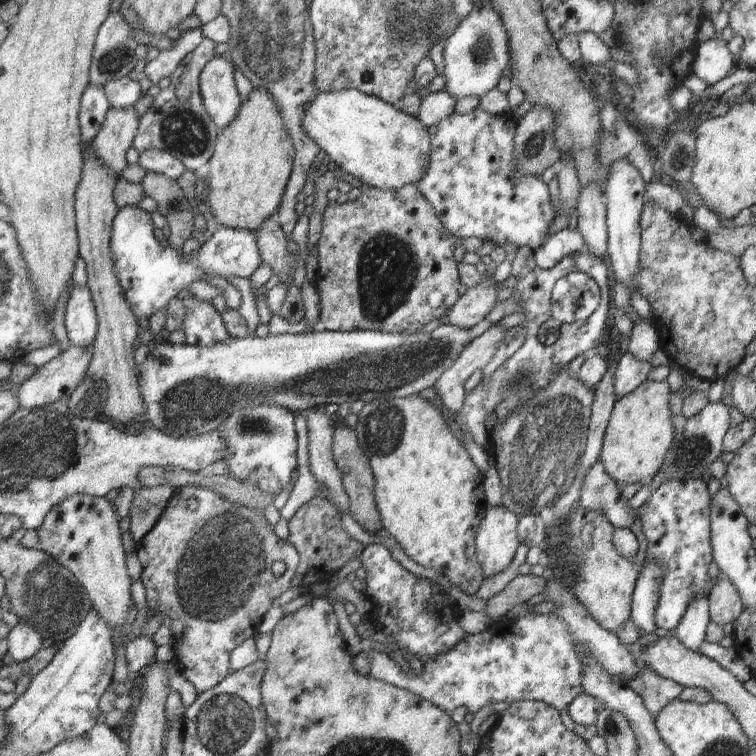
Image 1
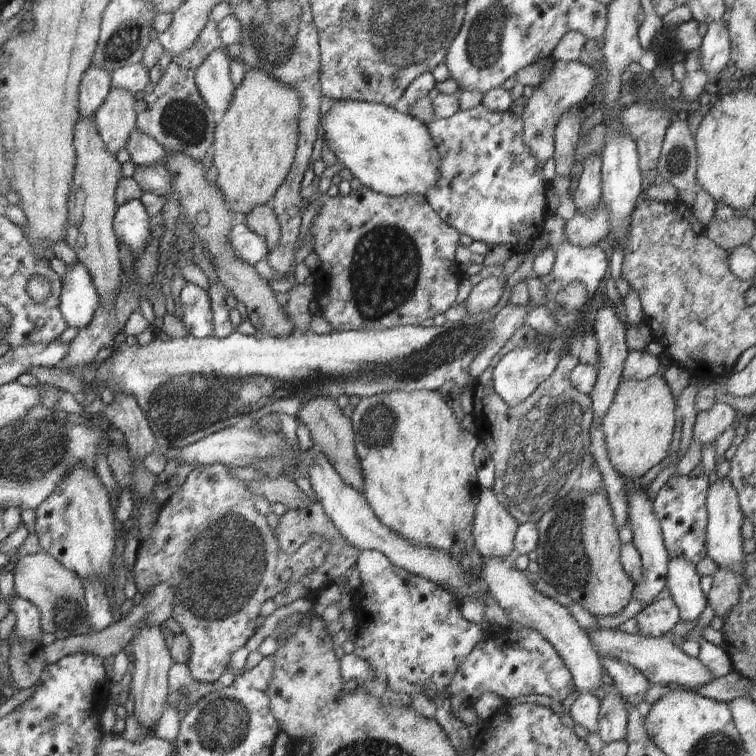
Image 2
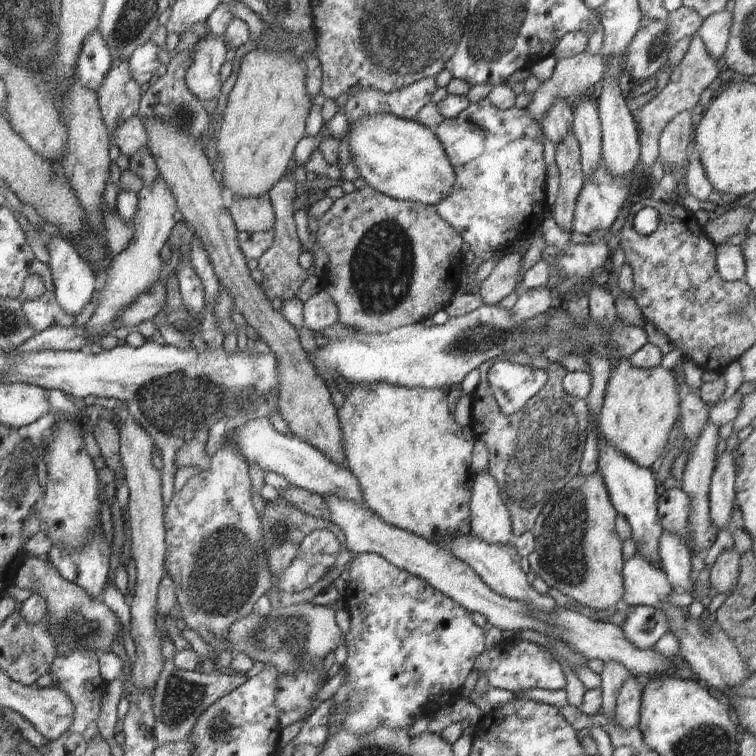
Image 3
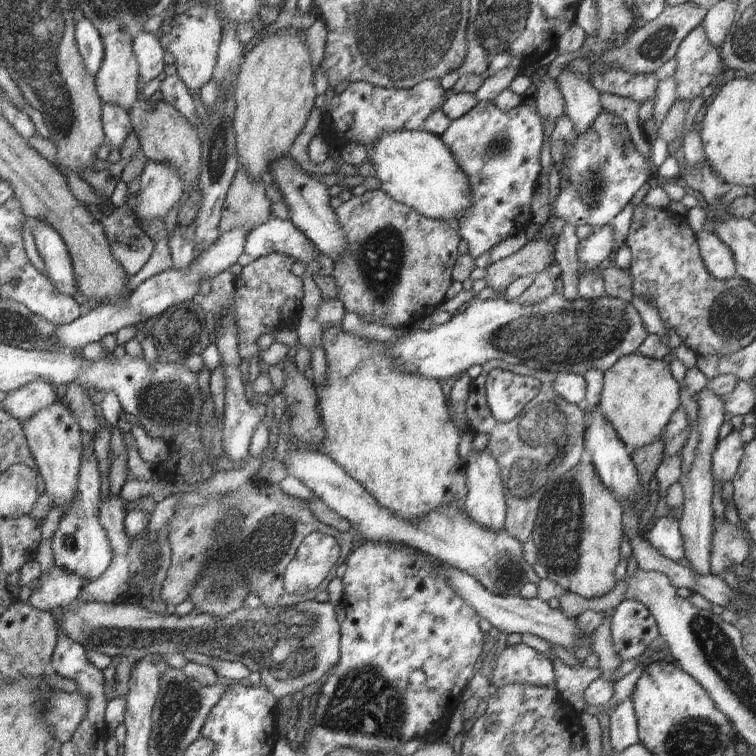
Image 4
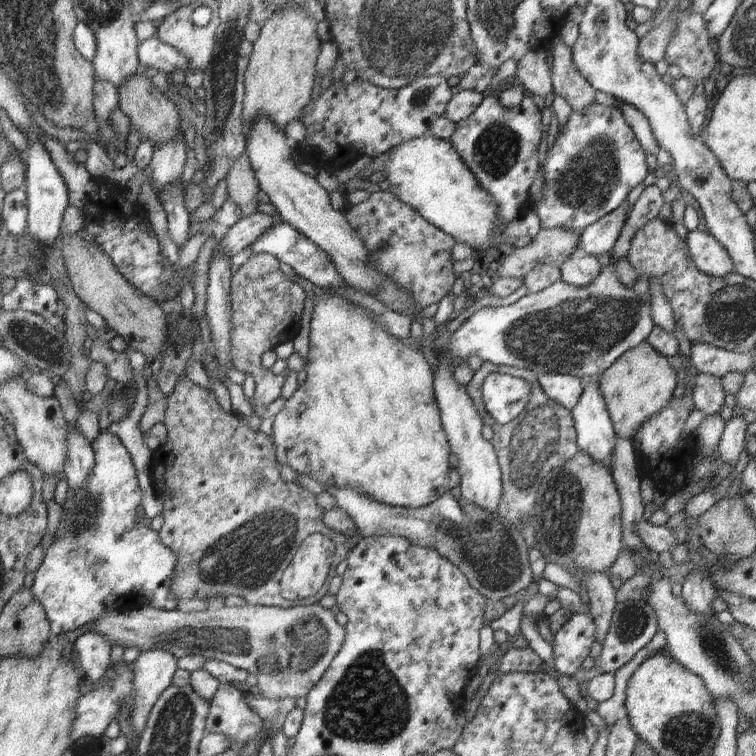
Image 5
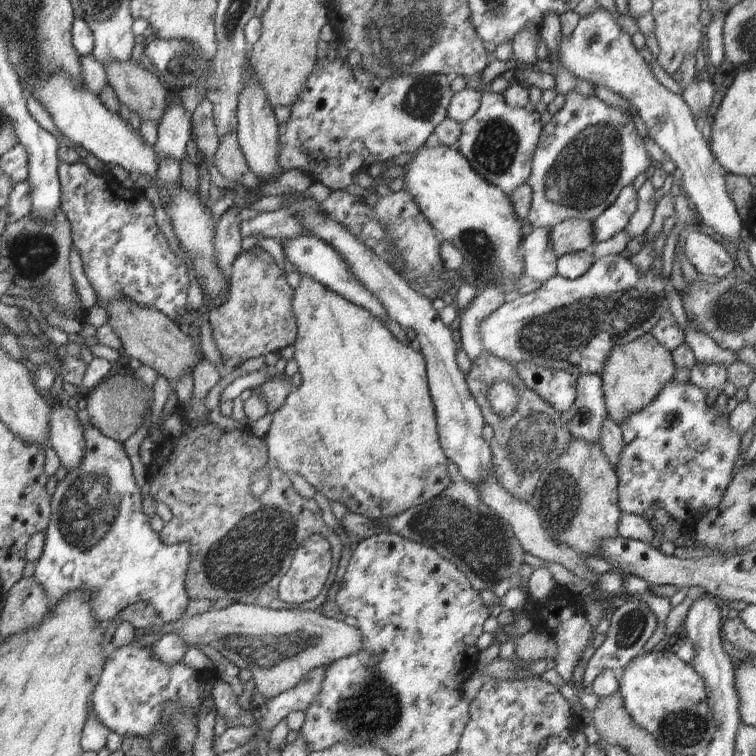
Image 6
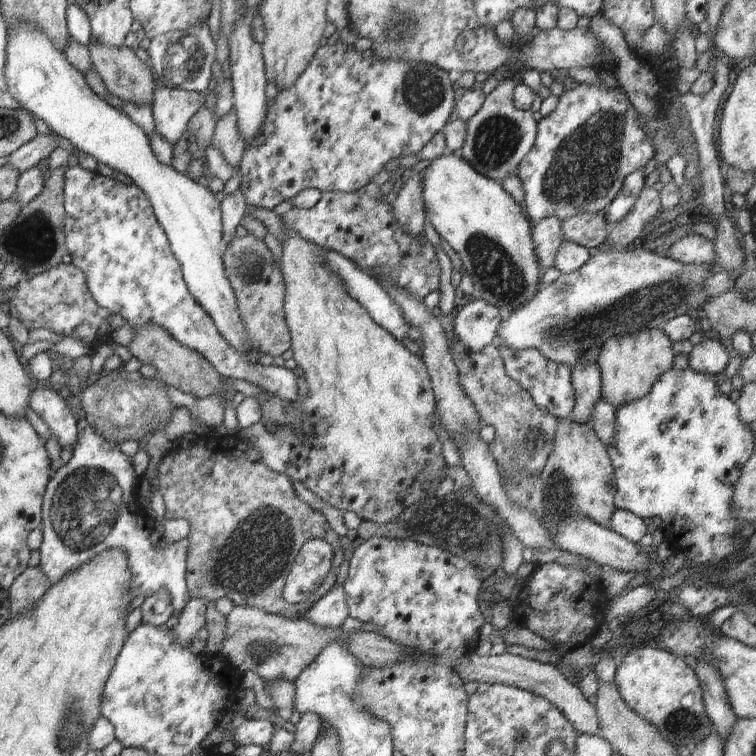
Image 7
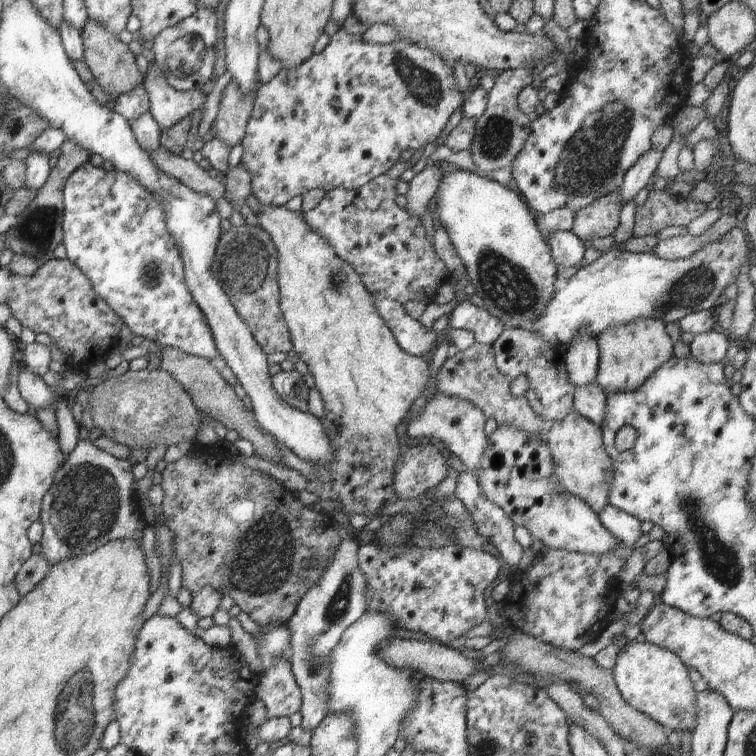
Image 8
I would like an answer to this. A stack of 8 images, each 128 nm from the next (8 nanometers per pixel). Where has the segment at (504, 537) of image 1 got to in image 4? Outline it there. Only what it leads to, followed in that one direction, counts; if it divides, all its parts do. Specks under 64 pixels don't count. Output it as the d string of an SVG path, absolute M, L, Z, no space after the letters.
M472 449L466 459L467 490L464 512L477 524L494 531L504 529L507 512L504 492L500 478L500 468L494 456L487 449Z

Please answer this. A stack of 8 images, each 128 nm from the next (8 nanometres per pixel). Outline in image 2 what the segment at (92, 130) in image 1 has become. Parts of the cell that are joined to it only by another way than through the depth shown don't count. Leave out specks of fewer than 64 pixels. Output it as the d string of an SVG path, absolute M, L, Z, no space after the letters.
M92 62L84 72L79 86L79 114L92 119L111 89L111 73Z

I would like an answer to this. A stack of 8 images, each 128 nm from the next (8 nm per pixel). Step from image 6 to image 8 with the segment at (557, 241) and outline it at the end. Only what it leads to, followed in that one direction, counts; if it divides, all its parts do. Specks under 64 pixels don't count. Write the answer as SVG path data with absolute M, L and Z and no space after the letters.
M619 192L600 196L594 203L575 213L572 234L582 242L611 236L619 226L622 206Z

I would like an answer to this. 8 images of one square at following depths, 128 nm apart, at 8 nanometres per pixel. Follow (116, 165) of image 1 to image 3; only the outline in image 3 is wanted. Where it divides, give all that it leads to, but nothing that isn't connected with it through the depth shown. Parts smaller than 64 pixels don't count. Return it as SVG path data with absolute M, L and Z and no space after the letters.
M126 58L114 60L95 94L110 138L122 122L138 115L141 100L139 88L130 74Z

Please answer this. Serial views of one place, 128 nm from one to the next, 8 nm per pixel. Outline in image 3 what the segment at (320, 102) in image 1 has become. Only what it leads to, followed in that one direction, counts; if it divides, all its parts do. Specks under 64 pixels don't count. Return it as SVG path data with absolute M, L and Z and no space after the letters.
M366 114L358 122L348 124L344 138L347 136L352 162L360 177L374 190L400 201L434 207L450 194L456 180L454 168L440 140L416 120L398 118L394 114Z

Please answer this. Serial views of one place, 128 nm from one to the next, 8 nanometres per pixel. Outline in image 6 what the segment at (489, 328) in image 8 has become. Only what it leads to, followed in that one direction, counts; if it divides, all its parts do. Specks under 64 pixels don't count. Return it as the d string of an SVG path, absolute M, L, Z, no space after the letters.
M488 286L478 292L472 302L459 312L456 324L460 330L463 352L474 362L483 352L480 322L505 303L505 295L498 286Z

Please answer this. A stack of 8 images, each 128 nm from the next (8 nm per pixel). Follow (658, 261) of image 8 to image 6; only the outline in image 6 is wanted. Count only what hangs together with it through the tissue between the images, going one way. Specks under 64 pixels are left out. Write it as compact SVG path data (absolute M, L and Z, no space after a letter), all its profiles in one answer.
M610 255L594 261L588 272L576 280L556 275L535 292L502 304L480 322L480 340L483 350L504 362L530 362L542 368L572 372L576 376L587 373L601 375L614 345L627 344L651 333L652 328L670 314L669 310L661 274L654 274L652 269L640 272L628 258Z

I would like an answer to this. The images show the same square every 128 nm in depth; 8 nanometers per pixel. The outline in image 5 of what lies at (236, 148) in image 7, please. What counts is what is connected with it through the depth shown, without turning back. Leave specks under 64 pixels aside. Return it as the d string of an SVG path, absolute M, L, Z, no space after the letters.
M244 153L230 166L232 168L228 170L228 176L225 178L228 186L228 200L232 200L240 208L240 218L252 216L257 212L259 203L257 196L260 191L260 184L256 180L252 164Z

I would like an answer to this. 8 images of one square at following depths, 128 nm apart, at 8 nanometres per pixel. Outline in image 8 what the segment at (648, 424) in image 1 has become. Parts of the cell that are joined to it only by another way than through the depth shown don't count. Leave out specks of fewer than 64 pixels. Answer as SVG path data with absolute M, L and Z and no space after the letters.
M638 318L626 325L616 324L597 336L599 366L596 383L605 395L616 392L634 392L648 376L664 366L674 356L674 341L668 335L662 320Z

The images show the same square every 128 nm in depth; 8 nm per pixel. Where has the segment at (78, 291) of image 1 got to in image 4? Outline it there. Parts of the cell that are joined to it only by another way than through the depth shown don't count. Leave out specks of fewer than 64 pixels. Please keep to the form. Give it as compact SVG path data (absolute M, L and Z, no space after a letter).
M30 220L32 238L36 250L46 265L48 278L60 293L73 295L79 291L75 286L75 277L70 263L67 247L56 230L42 220Z

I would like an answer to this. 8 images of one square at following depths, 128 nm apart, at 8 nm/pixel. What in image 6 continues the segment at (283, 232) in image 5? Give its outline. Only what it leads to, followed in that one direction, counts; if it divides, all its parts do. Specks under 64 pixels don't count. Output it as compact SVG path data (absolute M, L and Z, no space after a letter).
M313 236L286 238L286 240L282 240L282 250L288 258L286 263L297 270L300 275L304 274L304 276L314 278L314 280L320 282L324 288L328 288L328 290L332 290L332 292L364 308L364 310L368 310L372 316L376 316L376 318L382 322L389 317L386 310L384 310L384 305L380 304L380 300L378 300L374 294L370 294L358 280L355 280L346 262L339 257L338 252L336 252L332 246L326 244L324 240L320 240Z

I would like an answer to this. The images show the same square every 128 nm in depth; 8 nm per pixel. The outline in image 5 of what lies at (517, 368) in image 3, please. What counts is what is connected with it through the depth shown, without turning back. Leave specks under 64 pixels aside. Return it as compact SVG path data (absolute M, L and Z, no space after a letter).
M503 373L488 374L482 386L486 411L500 425L509 424L530 401L532 386L526 380Z

